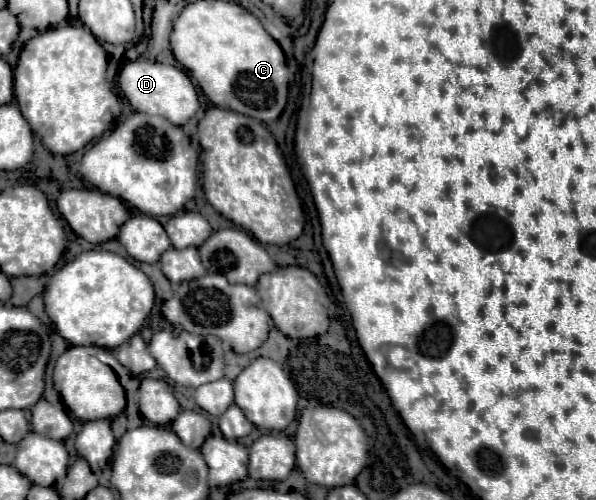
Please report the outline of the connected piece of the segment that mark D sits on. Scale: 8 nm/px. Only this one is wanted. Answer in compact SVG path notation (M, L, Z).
M136 60L126 62L126 66L120 70L120 90L130 100L132 108L138 112L150 112L156 116L166 116L172 124L186 124L198 110L198 94L192 86L192 80L188 74L176 66L160 64L160 62L148 62L148 60Z

